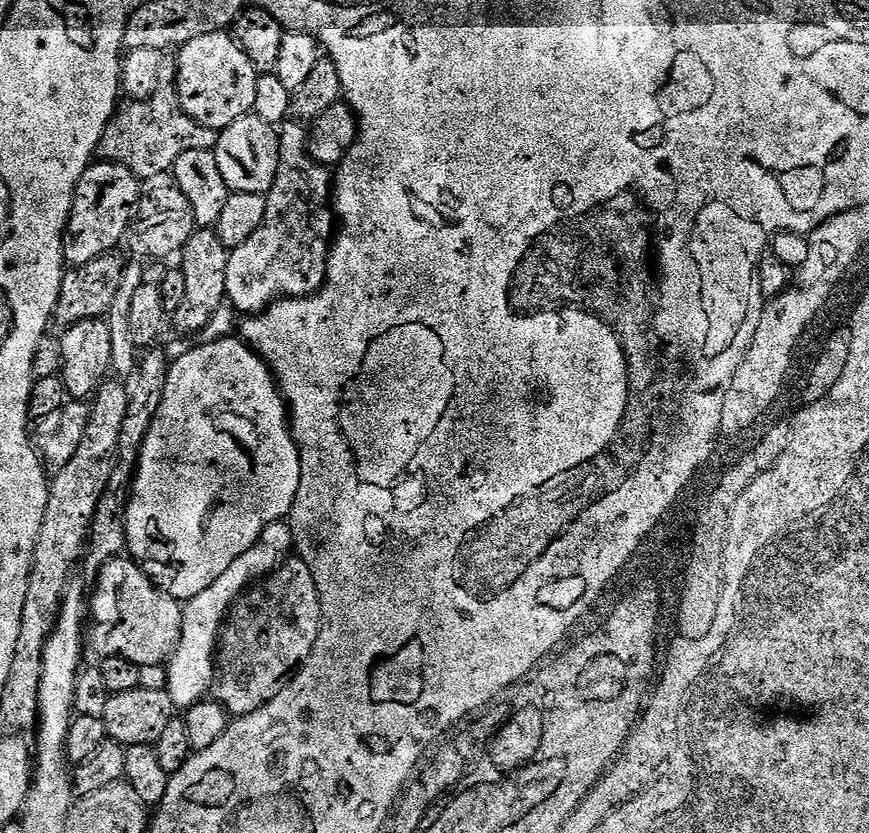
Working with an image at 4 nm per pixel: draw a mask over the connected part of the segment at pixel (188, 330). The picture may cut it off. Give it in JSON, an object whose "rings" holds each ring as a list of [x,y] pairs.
{"rings":[[[200,228],[193,232],[184,245],[181,258],[184,288],[180,304],[174,312],[174,326],[180,334],[194,334],[209,324],[227,297],[225,268],[228,265],[229,253],[215,229]]]}

